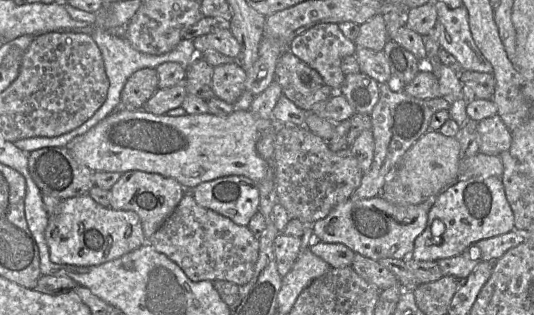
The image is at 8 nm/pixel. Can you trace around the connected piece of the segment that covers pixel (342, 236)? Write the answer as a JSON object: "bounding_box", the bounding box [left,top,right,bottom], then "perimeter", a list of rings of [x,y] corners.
{"bounding_box":[312,196,434,260],"perimeter":[[[381,196],[370,199],[348,199],[334,207],[323,219],[312,224],[312,231],[319,242],[339,243],[355,253],[373,260],[410,257],[415,239],[426,229],[428,213],[434,198],[415,205],[395,205]]]}

